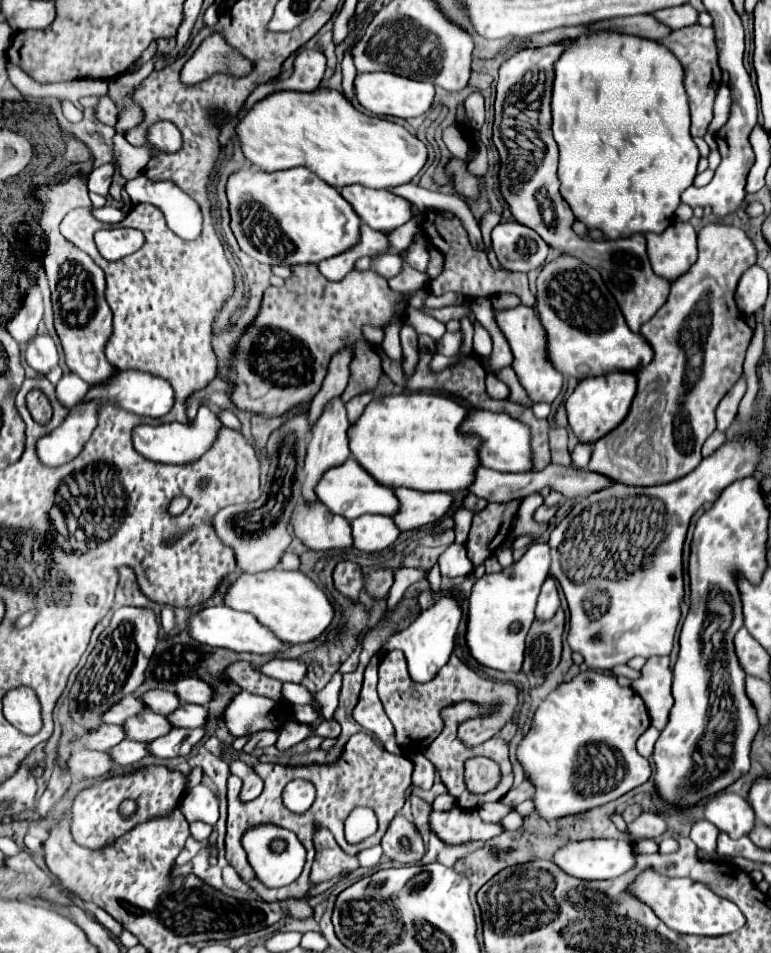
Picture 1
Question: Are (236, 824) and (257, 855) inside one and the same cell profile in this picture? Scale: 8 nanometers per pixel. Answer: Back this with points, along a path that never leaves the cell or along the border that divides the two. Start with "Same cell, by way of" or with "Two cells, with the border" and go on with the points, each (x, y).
Two cells, with the border (287, 829), (279, 827), (276, 823), (260, 822), (246, 828), (240, 840)

